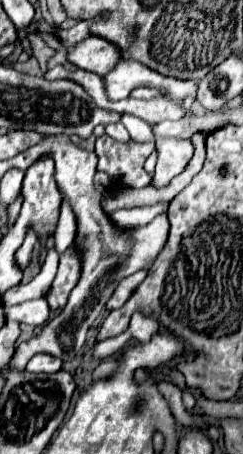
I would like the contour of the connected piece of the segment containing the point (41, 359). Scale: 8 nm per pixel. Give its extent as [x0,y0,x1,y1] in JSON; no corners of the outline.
[26,353,62,373]

